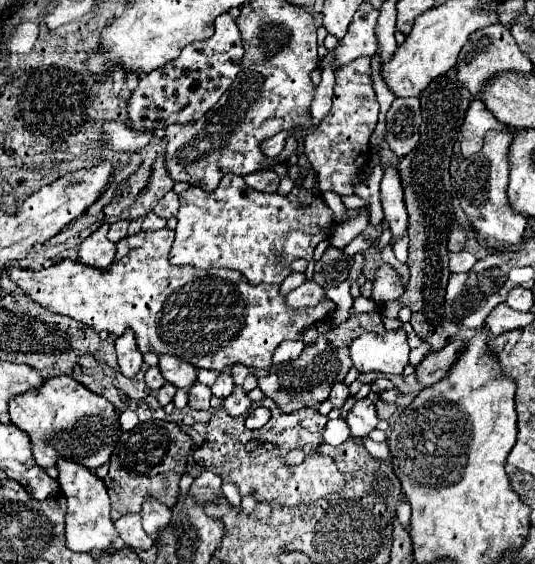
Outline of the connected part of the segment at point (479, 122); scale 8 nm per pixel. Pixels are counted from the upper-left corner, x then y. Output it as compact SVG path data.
M473 100L465 120L461 124L461 152L463 156L471 156L475 152L479 152L479 148L483 146L483 138L489 130L505 130L507 126L501 124L499 120L495 120L495 116L485 108L485 104L481 100Z

